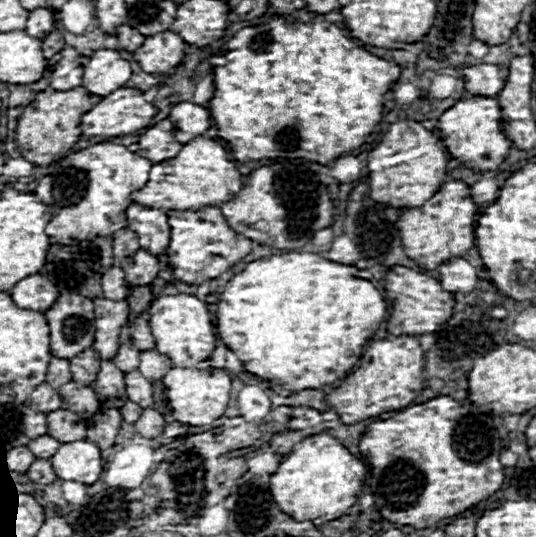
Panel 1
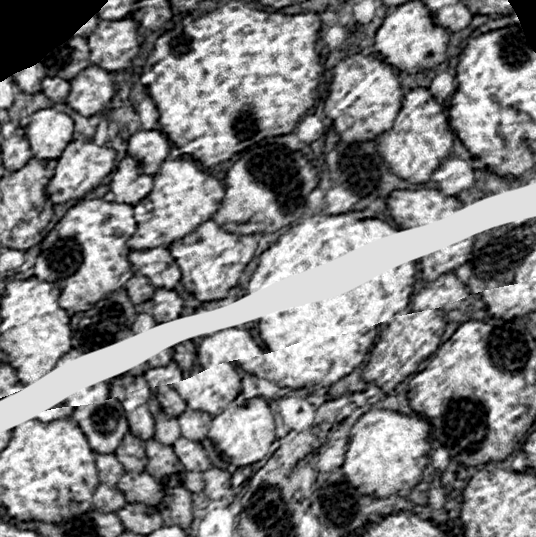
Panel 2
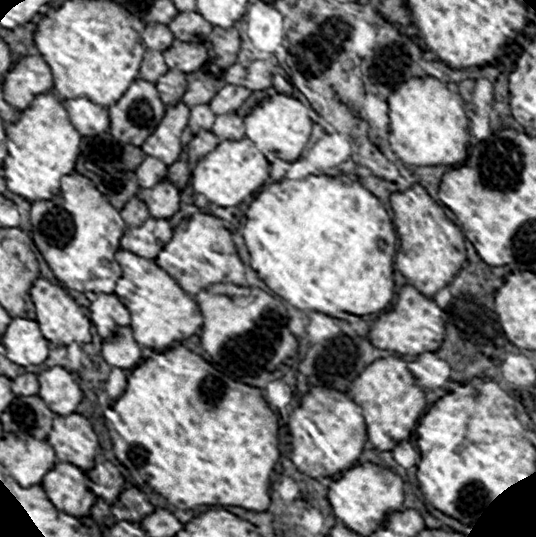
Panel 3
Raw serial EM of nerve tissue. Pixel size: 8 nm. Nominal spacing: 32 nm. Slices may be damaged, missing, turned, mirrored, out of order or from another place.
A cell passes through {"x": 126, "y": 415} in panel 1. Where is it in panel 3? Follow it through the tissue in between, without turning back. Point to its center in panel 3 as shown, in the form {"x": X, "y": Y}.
{"x": 234, "y": 74}

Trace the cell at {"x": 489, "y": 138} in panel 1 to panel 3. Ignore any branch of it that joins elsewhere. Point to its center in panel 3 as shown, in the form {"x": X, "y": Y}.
{"x": 362, "y": 497}

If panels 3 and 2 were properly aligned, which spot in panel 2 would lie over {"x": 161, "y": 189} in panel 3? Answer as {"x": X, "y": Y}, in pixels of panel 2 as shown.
{"x": 161, "y": 315}

